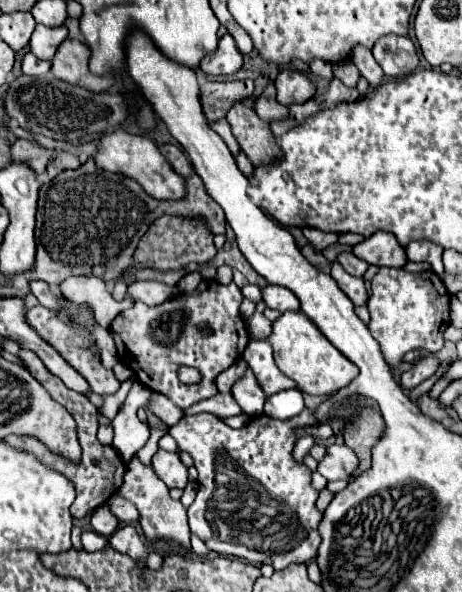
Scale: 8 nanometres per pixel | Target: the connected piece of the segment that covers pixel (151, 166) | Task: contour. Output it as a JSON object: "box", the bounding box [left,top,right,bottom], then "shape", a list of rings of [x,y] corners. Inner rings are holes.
{"box":[94,129,186,199],"shape":[[[116,129],[114,133],[106,133],[100,143],[98,143],[100,151],[94,157],[98,167],[108,169],[112,173],[120,173],[120,175],[128,175],[130,179],[138,181],[142,185],[142,189],[154,197],[154,199],[184,199],[186,197],[186,181],[182,175],[178,175],[170,163],[164,159],[164,155],[160,153],[158,145],[152,143],[148,137],[140,137],[140,135],[128,135],[126,131]]]}

